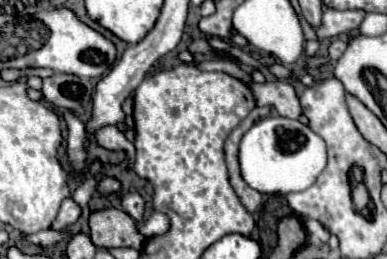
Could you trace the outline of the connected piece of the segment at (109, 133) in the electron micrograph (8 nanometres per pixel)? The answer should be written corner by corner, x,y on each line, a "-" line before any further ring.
108,125
108,127
102,127
98,133
96,133
96,141
98,145
102,145
104,149
122,149
128,157
128,169
132,169
134,165
134,145
124,137
124,133
120,133
114,125

